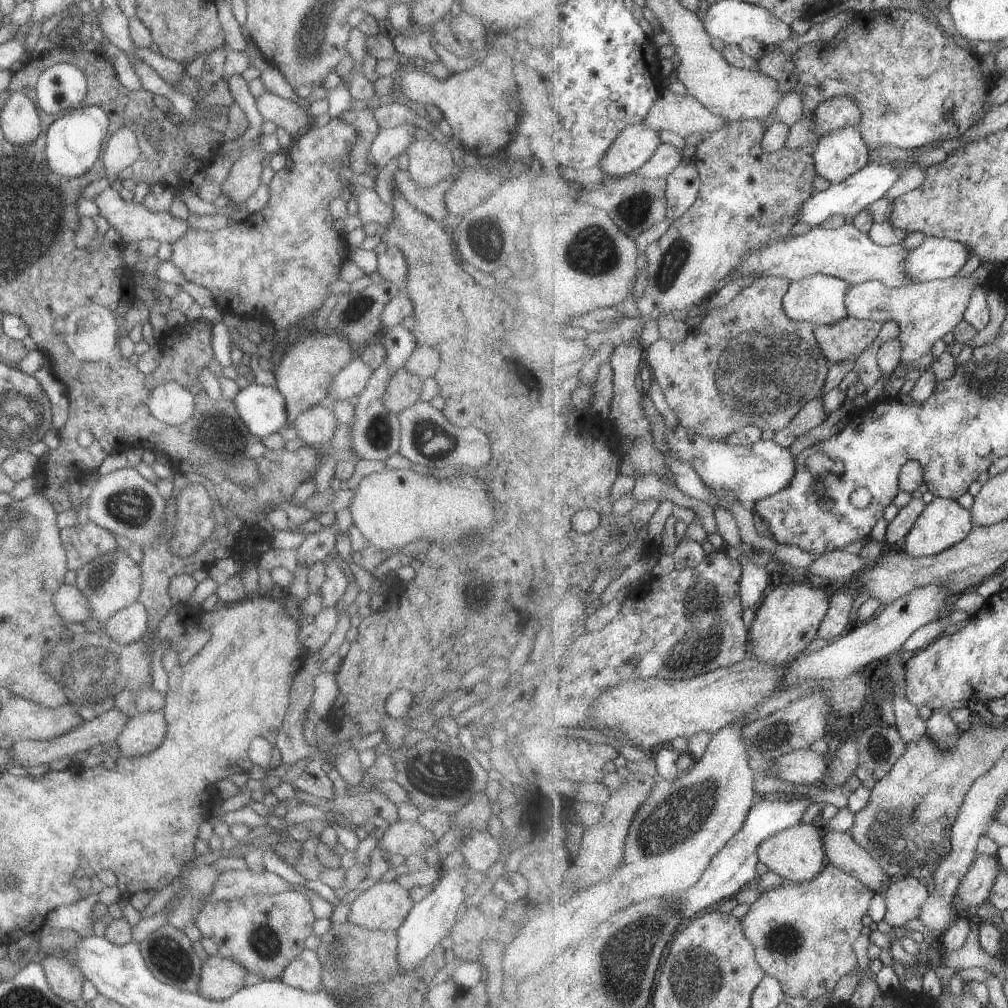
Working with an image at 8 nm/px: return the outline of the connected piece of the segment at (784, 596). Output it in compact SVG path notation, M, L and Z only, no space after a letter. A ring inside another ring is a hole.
M811 578L799 583L780 583L755 609L748 640L750 656L774 665L794 661L818 637L818 630L830 609L831 595L830 588Z

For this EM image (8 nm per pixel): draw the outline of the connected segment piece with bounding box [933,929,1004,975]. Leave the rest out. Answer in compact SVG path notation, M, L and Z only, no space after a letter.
M979 929L969 932L963 948L935 956L933 962L955 969L977 966L990 971L993 975L999 974L1004 968L1001 955L991 955L982 948Z

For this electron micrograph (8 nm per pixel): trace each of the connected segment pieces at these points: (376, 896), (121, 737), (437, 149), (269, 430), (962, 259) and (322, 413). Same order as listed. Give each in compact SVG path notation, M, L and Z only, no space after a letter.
M379 880L360 892L348 904L345 921L364 929L395 931L412 904L412 892L395 881Z
M162 709L134 714L127 719L114 740L118 754L123 757L146 755L159 746L165 731Z
M415 137L403 150L408 156L406 171L420 187L430 187L457 170L446 145L431 138Z
M248 383L231 402L245 428L260 439L279 432L287 424L285 399L274 386Z
M927 237L922 245L910 250L906 271L915 283L945 280L957 276L971 256L972 250L963 243Z
M315 405L299 413L289 426L297 430L297 438L305 445L316 447L333 436L337 423L332 409Z

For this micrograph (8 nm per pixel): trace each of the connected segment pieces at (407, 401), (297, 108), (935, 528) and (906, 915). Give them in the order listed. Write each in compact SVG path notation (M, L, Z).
M403 367L395 369L388 378L382 403L388 413L397 414L400 410L411 406L418 399L423 379L409 374Z
M263 91L254 99L256 109L261 118L270 120L276 127L281 127L290 135L297 134L309 124L310 116L304 105L295 101Z
M935 497L928 501L926 509L917 519L914 529L904 538L905 552L915 557L935 556L969 536L974 529L974 514L959 501Z
M917 877L894 879L883 895L886 906L883 920L893 929L901 931L907 922L921 920L922 908L929 897L927 884Z

